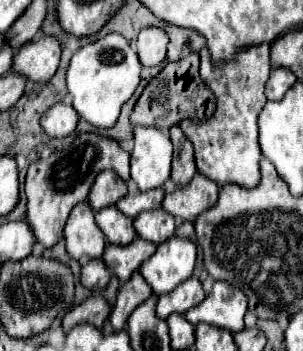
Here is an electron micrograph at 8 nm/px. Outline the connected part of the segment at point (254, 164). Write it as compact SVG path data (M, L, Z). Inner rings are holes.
M254 45L240 49L230 61L220 65L212 63L210 51L204 47L200 51L200 77L218 97L216 113L204 121L184 119L180 129L190 139L194 147L196 169L218 185L236 183L240 187L256 187L260 179L260 145L258 145L258 115L266 105L264 83L270 75L270 45Z

